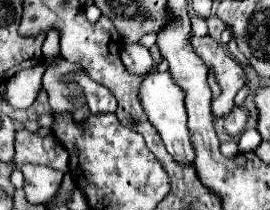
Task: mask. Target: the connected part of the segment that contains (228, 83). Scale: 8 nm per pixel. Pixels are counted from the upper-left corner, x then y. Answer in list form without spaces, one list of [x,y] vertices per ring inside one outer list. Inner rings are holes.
[[[211,35],[193,37],[193,47],[197,55],[205,61],[205,65],[215,71],[217,83],[223,89],[221,95],[213,101],[213,117],[215,119],[225,117],[233,107],[233,97],[247,81],[245,71],[235,59],[229,57],[227,49],[223,49],[223,45],[217,43]]]

